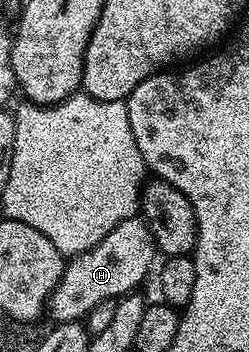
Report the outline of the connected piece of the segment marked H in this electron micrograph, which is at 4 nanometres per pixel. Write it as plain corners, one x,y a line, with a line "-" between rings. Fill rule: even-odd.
134,215
118,222
118,226
110,230
110,234
106,234
106,238
98,242
98,246
80,252
65,263
62,278
52,291
50,316
52,312
53,321
56,322
83,321
88,312
98,306
98,302
117,301
121,296
137,291
141,287
139,284
147,278
152,263
153,268
157,263
156,259
158,260
156,244
152,241
145,220

